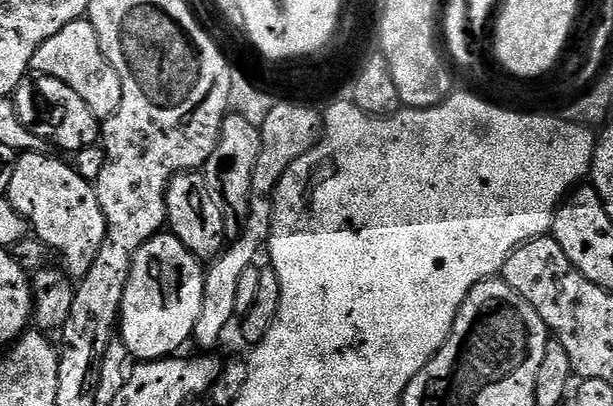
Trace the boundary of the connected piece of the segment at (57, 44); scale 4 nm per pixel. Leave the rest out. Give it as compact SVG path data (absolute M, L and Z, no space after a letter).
M87 18L76 19L66 29L58 29L50 41L46 41L34 53L31 70L37 76L49 75L74 89L86 105L95 113L96 118L103 121L122 105L122 81L118 81L118 73L114 73L114 65L106 61L102 53L102 45L98 45L98 33L94 33L94 25Z

